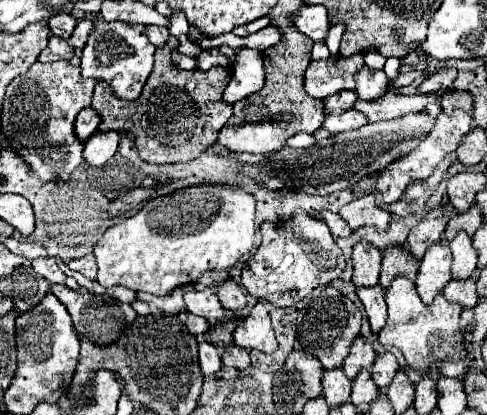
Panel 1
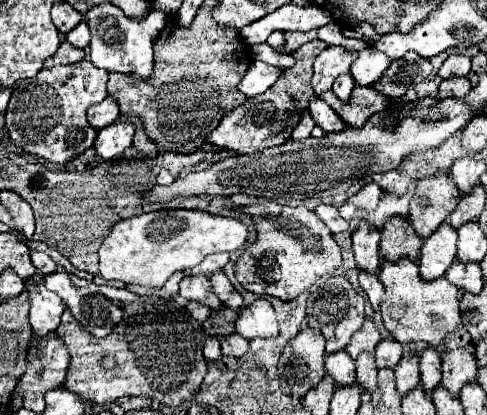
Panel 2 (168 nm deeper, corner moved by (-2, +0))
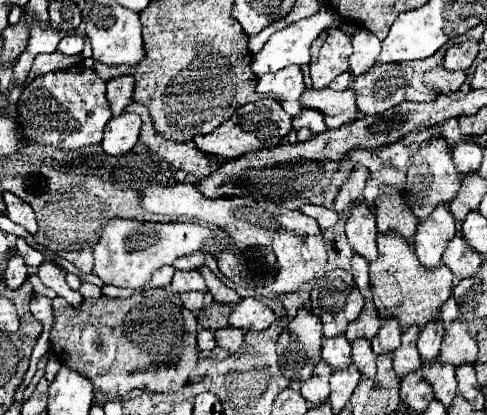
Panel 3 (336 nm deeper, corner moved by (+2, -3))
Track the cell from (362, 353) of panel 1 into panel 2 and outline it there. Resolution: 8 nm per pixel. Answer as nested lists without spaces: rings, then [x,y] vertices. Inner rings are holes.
[[[367,319],[367,321],[363,323],[363,327],[353,335],[353,339],[351,339],[351,343],[345,347],[345,351],[347,351],[353,359],[359,357],[361,353],[373,353],[373,349],[377,347],[379,339],[381,339],[381,337],[379,337],[379,331],[377,331],[373,319]]]

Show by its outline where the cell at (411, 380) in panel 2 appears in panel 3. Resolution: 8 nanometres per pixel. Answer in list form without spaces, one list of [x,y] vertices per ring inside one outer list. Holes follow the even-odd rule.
[[[407,328],[403,332],[401,346],[393,352],[393,368],[399,378],[403,378],[409,372],[417,372],[421,368],[421,358],[417,352],[417,336],[419,328]]]

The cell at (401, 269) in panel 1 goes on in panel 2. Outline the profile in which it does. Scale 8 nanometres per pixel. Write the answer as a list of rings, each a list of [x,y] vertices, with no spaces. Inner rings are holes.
[[[391,217],[381,231],[381,255],[385,261],[399,261],[401,257],[409,257],[411,261],[419,261],[423,241],[411,227],[411,221],[403,217]]]

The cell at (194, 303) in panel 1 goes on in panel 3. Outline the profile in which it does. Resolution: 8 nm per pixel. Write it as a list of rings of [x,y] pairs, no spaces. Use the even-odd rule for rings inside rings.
[[[177,270],[171,280],[171,288],[173,288],[173,292],[187,292],[187,290],[207,292],[205,280],[199,274],[199,270]]]

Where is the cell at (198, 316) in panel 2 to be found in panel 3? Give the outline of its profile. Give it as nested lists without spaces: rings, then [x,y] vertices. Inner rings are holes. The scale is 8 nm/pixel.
[[[181,292],[179,296],[181,296],[185,308],[189,308],[189,310],[193,310],[193,312],[203,308],[203,294],[201,294],[201,292]]]

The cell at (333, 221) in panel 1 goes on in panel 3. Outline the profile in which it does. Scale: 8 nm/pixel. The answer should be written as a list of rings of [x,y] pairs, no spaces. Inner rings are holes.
[[[307,204],[307,206],[301,208],[301,212],[307,214],[307,216],[311,216],[311,218],[315,218],[317,224],[321,226],[321,230],[331,228],[331,226],[335,226],[335,222],[337,222],[337,212],[331,210],[331,208],[323,208],[323,206],[311,206],[311,204]]]

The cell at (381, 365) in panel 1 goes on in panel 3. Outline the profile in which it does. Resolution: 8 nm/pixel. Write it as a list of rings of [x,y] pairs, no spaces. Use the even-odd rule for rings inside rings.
[[[383,320],[377,336],[371,340],[375,354],[393,352],[401,344],[401,324],[397,320]]]

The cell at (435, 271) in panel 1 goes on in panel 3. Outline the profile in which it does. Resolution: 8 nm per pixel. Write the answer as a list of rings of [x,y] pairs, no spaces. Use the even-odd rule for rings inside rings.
[[[439,204],[429,218],[417,224],[417,232],[413,236],[413,246],[419,262],[425,268],[435,268],[441,264],[441,256],[445,252],[447,242],[453,238],[457,224],[455,216],[449,212],[445,204]]]

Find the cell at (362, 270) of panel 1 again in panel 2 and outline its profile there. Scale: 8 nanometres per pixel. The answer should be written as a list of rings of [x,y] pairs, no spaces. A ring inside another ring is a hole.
[[[361,221],[357,231],[353,233],[353,253],[355,263],[361,271],[369,275],[381,273],[381,257],[379,257],[379,231],[367,223]]]

